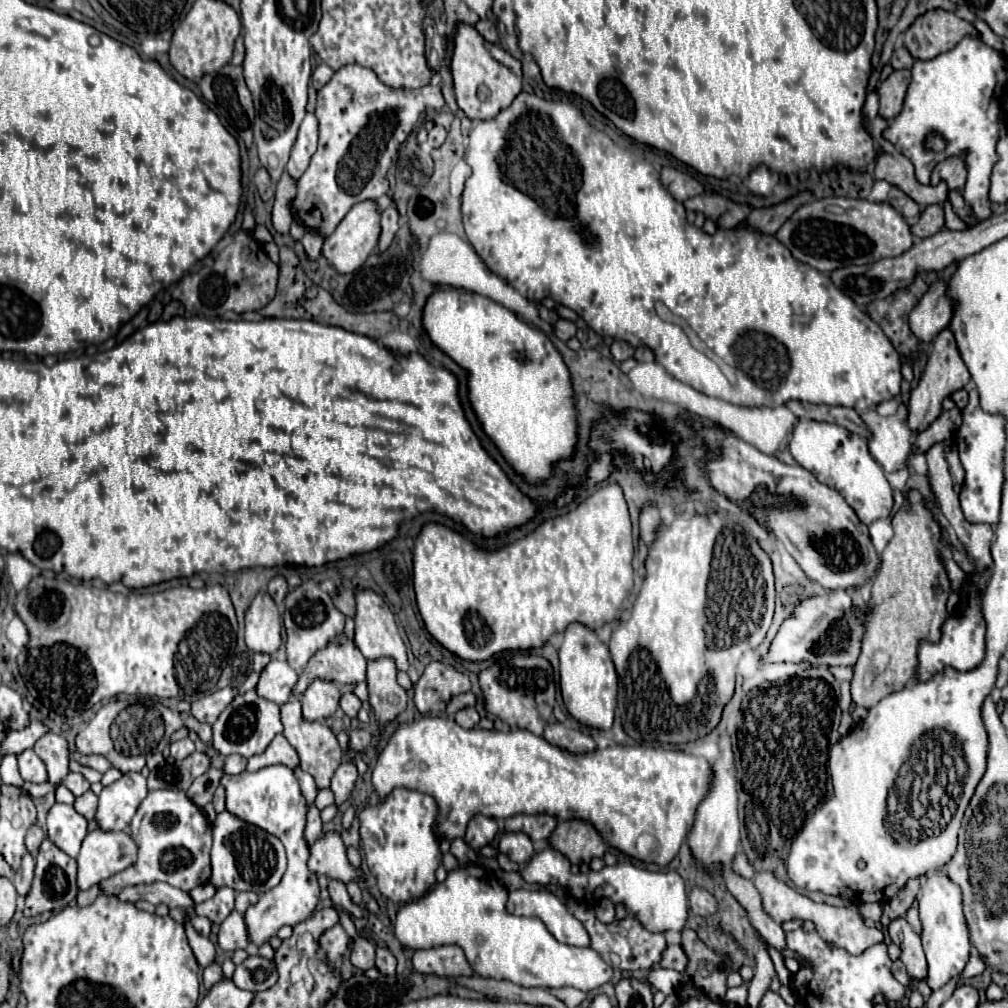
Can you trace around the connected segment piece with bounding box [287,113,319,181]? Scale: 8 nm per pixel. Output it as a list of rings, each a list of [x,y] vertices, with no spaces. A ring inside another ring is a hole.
[[[307,113],[301,127],[299,135],[295,139],[295,145],[291,149],[291,157],[287,163],[287,173],[297,181],[299,175],[307,169],[307,163],[311,161],[311,155],[315,153],[317,147],[317,135],[319,135],[319,125],[313,113]]]

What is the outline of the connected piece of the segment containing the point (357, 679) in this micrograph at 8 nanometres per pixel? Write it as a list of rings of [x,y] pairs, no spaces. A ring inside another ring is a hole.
[[[341,633],[323,651],[319,651],[319,655],[311,657],[311,663],[307,663],[307,667],[299,675],[299,681],[295,683],[293,697],[303,693],[315,681],[315,677],[333,681],[337,685],[361,683],[365,681],[365,667],[367,659],[363,659],[355,643]]]

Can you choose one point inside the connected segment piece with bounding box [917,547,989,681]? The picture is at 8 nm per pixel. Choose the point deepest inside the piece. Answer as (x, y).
(961, 646)

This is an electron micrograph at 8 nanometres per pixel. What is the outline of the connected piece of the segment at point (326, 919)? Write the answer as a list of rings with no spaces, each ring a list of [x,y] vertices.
[[[332,907],[324,908],[320,910],[321,915],[321,933],[325,931],[325,929],[329,929],[329,927],[333,927],[335,923],[339,923],[339,913],[337,913],[337,909]]]

